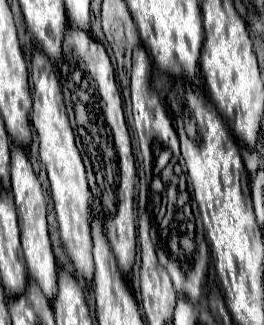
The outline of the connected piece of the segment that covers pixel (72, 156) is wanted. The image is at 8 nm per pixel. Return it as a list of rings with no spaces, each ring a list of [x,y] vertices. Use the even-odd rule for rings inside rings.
[[[36,49],[32,53],[32,83],[34,83],[34,107],[32,107],[32,123],[40,137],[40,159],[46,165],[52,201],[56,209],[58,229],[62,245],[74,265],[74,271],[80,273],[86,283],[92,283],[94,275],[94,261],[92,261],[92,237],[90,237],[90,189],[86,183],[86,169],[80,157],[80,151],[74,141],[74,133],[66,115],[62,89],[54,71],[52,61]]]

